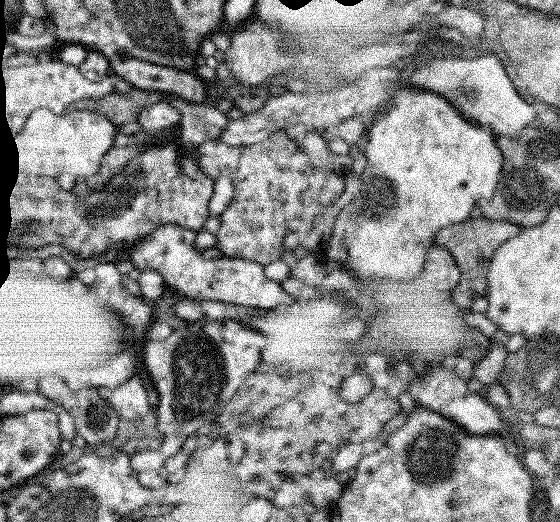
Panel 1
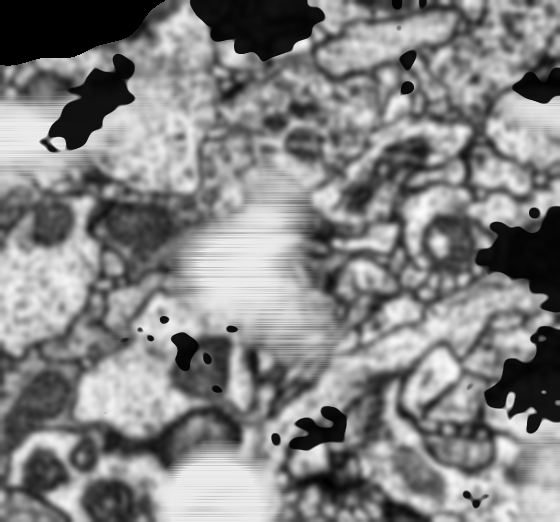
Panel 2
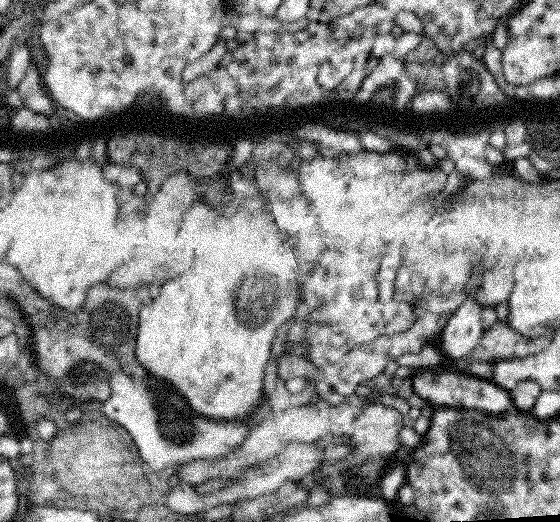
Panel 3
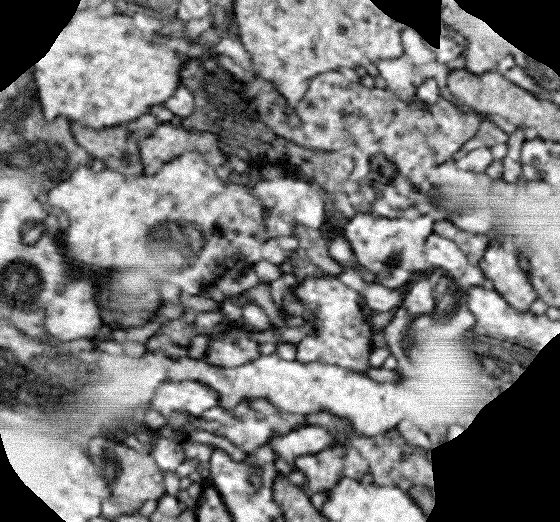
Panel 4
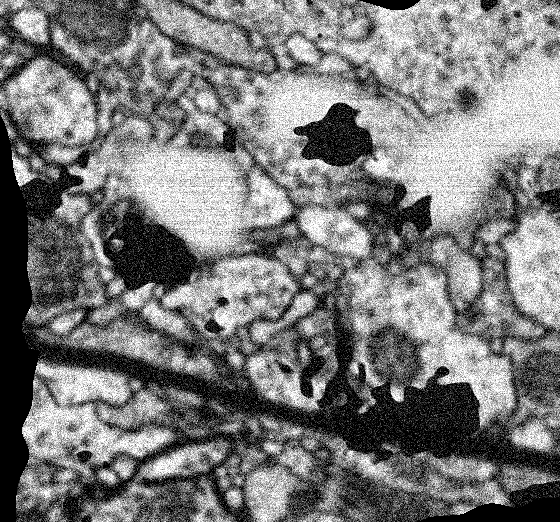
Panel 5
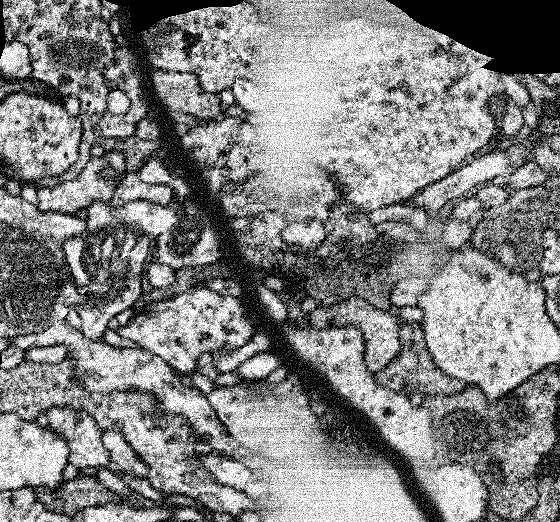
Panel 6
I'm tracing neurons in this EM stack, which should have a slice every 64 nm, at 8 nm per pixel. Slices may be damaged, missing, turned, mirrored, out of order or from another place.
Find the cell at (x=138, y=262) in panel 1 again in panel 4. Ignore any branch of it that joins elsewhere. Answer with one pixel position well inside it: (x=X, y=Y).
(x=343, y=336)

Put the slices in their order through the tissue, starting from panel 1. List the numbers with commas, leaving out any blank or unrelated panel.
1, 3, 5, 6, 4, 2

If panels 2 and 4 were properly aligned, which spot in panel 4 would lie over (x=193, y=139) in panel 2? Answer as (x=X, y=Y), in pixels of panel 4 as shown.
(x=324, y=64)

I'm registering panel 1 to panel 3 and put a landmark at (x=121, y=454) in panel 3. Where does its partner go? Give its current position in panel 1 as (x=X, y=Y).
(x=527, y=69)

